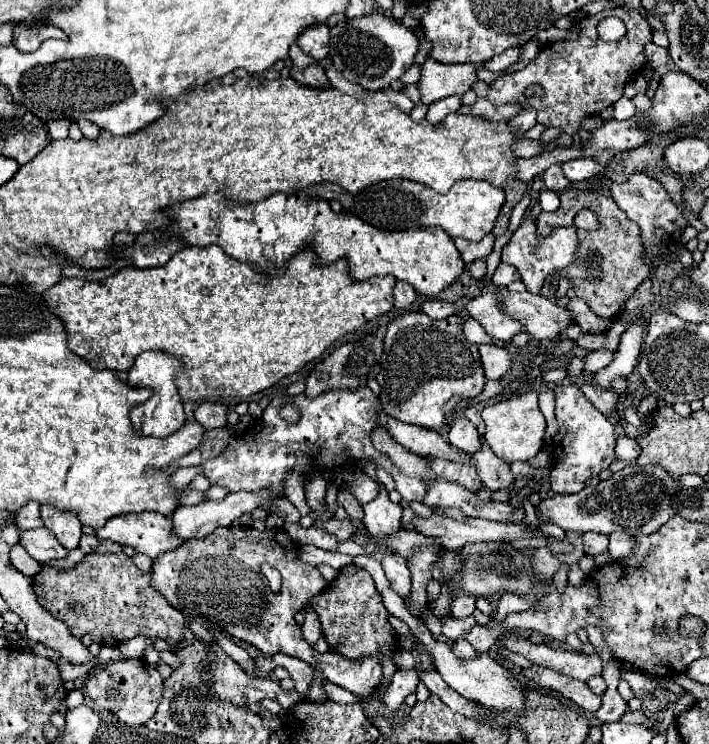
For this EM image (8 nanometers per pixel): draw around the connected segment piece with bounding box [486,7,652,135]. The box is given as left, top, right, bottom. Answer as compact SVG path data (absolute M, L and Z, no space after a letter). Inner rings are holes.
M604 9L596 15L588 15L582 21L576 21L572 25L580 33L576 41L556 41L550 45L544 45L536 59L526 65L522 71L508 73L504 77L498 77L494 83L490 83L488 89L488 101L496 105L506 103L524 103L522 109L536 109L538 123L544 127L558 127L562 133L576 135L582 127L582 121L588 115L598 115L608 105L616 103L622 97L624 85L642 71L646 65L644 45L652 41L652 27L648 21L636 11L636 9ZM604 17L618 17L626 23L628 33L614 43L606 43L598 37L596 25ZM530 85L542 85L544 97L524 99L524 89Z

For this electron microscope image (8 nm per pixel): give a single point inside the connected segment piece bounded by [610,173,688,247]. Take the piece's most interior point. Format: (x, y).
(645, 201)

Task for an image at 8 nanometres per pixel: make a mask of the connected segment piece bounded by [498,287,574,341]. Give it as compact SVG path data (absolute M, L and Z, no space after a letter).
M504 287L498 289L498 301L506 311L506 315L520 321L524 333L528 333L538 341L558 339L560 331L574 321L568 315L568 311L564 307L558 307L552 299L542 295L532 295L528 291L514 293Z

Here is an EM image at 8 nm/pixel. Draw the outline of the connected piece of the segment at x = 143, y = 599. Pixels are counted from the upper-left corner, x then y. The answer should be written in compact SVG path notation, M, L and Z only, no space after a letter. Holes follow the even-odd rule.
M90 553L86 555L86 559L82 563L78 563L74 569L70 571L58 571L52 567L42 567L42 571L38 575L34 575L34 593L38 597L38 601L42 603L42 607L52 613L52 617L64 621L70 629L70 633L76 639L82 639L84 635L90 635L94 643L100 645L114 645L114 643L122 643L130 637L136 635L144 635L144 637L172 637L172 639L180 639L184 633L184 617L178 609L174 609L170 603L166 603L166 599L150 587L150 573L142 573L128 555L124 553L116 553L116 555L100 555L100 553ZM76 601L82 605L80 613L74 613L68 605Z

